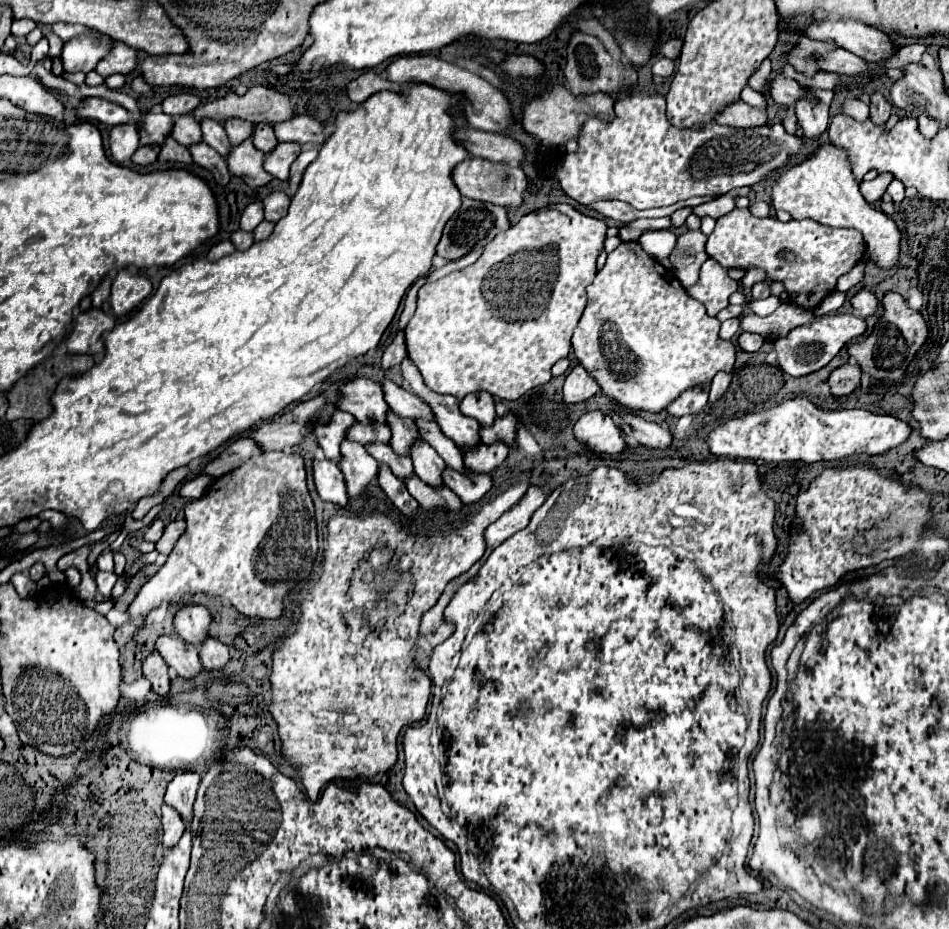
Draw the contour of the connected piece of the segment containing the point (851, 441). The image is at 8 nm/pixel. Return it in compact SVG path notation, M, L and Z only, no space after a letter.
M792 397L780 405L760 411L746 413L742 417L728 419L726 423L712 429L704 441L708 451L716 457L732 459L764 459L764 461L840 461L854 455L880 455L910 435L906 421L892 415L878 415L864 409L818 409L808 397Z

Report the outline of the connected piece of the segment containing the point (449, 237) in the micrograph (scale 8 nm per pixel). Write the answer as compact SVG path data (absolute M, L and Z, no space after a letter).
M464 197L460 211L454 213L450 217L450 221L446 223L446 227L442 231L442 239L436 247L436 253L440 257L444 257L446 261L456 261L474 249L484 249L486 243L490 243L498 233L506 231L508 227L510 227L510 221L508 221L508 211L504 207Z

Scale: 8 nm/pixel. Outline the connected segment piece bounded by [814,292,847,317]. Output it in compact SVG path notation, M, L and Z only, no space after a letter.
M833 292L830 295L828 295L814 310L814 316L822 316L824 314L827 314L829 312L836 312L838 308L840 308L844 301L846 300L846 293L840 293L840 292Z

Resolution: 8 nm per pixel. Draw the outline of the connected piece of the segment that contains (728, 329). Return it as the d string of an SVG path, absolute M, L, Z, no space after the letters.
M728 319L722 323L718 335L720 335L720 339L732 339L736 335L736 331L738 331L738 319Z

